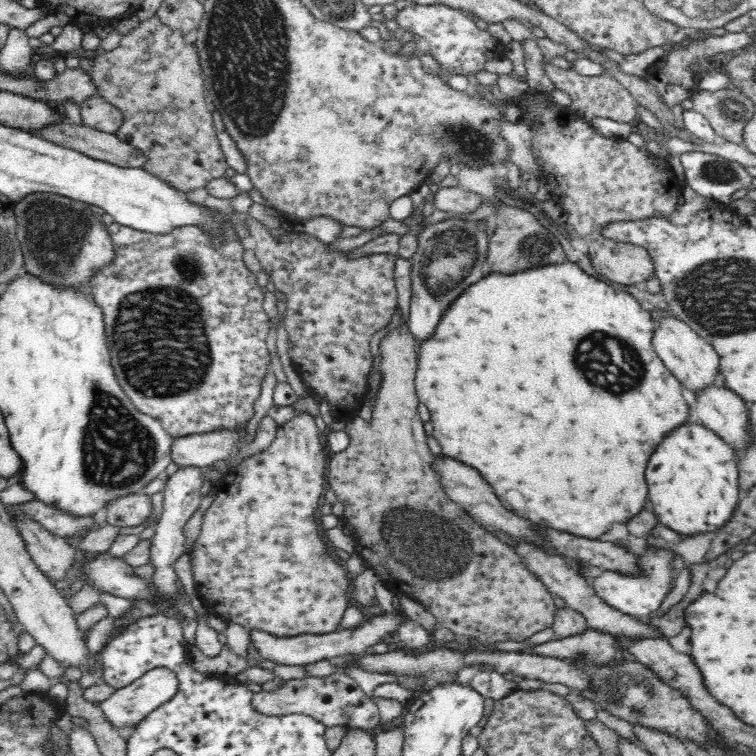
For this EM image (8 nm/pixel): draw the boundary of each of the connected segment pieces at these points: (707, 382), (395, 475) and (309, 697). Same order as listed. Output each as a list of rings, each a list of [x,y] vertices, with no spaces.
[[[655,313],[657,329],[654,331],[654,348],[666,368],[696,397],[718,380],[720,358],[714,347],[684,321],[672,316]]]
[[[403,323],[389,336],[380,342],[379,351],[381,352],[382,362],[379,368],[382,375],[382,383],[379,392],[376,395],[375,408],[372,412],[373,421],[370,423],[356,419],[348,421],[345,427],[346,432],[351,434],[350,445],[346,450],[340,453],[334,453],[329,461],[328,468],[328,485],[330,485],[331,493],[335,493],[338,502],[346,507],[344,518],[348,521],[356,531],[358,531],[358,550],[357,554],[362,555],[363,559],[369,562],[369,568],[375,570],[380,580],[386,588],[394,593],[403,593],[417,601],[419,601],[426,609],[428,609],[440,626],[450,628],[459,638],[467,638],[474,636],[479,637],[480,642],[504,642],[504,640],[513,640],[520,642],[531,637],[536,632],[551,627],[557,617],[557,608],[552,599],[552,592],[536,576],[528,567],[523,559],[515,552],[513,546],[510,546],[504,539],[498,538],[494,533],[487,531],[486,528],[480,526],[468,513],[462,510],[456,503],[449,499],[443,490],[440,475],[435,468],[436,456],[428,447],[428,438],[424,433],[424,423],[418,414],[418,404],[420,404],[419,396],[415,389],[415,376],[419,363],[418,344],[412,333]]]
[[[344,672],[325,677],[304,677],[286,681],[275,691],[261,691],[253,694],[252,707],[264,715],[286,716],[305,714],[321,722],[326,728],[333,726],[362,729],[375,734],[381,729],[378,705],[368,698],[360,685]]]

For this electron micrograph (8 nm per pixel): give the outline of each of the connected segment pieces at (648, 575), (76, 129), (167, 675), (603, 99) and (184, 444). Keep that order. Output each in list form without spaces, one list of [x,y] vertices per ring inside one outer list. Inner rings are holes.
[[[648,546],[646,550],[648,552],[652,552],[652,550],[658,552],[654,556],[638,554],[637,558],[639,558],[639,564],[643,568],[643,575],[634,577],[634,575],[607,571],[592,582],[592,588],[605,604],[619,612],[628,614],[630,617],[637,617],[638,621],[647,621],[649,616],[659,609],[663,603],[662,600],[672,589],[672,562],[675,554],[670,550],[651,548],[651,546]]]
[[[58,124],[42,130],[38,136],[116,166],[144,169],[147,163],[147,156],[141,150],[122,142],[115,134],[90,129],[85,125]]]
[[[160,667],[146,672],[143,677],[135,680],[132,684],[121,689],[116,689],[107,700],[98,705],[105,717],[116,727],[122,728],[126,724],[138,724],[143,718],[156,710],[162,703],[168,702],[178,692],[179,680],[177,676],[167,668]]]
[[[550,63],[543,64],[546,75],[555,84],[556,89],[563,90],[570,95],[572,99],[571,109],[577,112],[582,118],[590,120],[594,116],[609,118],[616,122],[632,123],[639,120],[636,112],[637,100],[628,93],[628,90],[619,82],[618,79],[608,76],[581,76],[572,68],[562,70],[552,66]]]
[[[245,430],[214,431],[206,434],[193,434],[174,437],[170,446],[170,458],[180,467],[210,466],[228,458],[234,452],[234,444],[244,438]]]

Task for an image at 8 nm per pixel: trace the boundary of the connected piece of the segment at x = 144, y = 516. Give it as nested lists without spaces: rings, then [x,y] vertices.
[[[145,492],[130,494],[126,498],[118,498],[116,502],[112,502],[106,510],[104,519],[112,526],[119,526],[120,528],[133,528],[140,526],[142,523],[148,522],[147,519],[153,514],[153,500]]]

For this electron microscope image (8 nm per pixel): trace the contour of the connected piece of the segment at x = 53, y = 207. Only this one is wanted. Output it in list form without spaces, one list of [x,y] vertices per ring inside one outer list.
[[[34,193],[14,204],[14,214],[18,218],[17,239],[26,273],[46,285],[82,293],[83,287],[115,259],[107,225],[84,202],[52,193]]]

